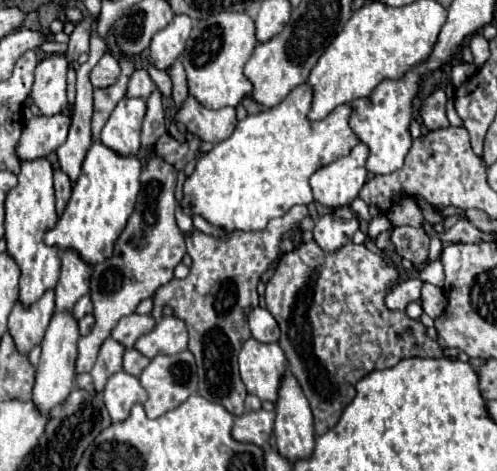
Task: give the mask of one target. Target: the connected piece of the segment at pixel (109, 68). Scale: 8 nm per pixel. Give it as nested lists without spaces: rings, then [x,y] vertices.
[[[103,54],[101,60],[97,62],[97,66],[91,70],[91,84],[93,88],[107,88],[107,86],[113,86],[119,78],[119,72],[121,72],[121,66],[119,66],[119,60],[113,56],[113,54]]]

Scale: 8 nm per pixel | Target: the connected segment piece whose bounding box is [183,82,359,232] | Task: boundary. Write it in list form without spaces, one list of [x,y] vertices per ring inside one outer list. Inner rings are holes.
[[[305,82],[291,90],[279,106],[241,120],[227,140],[215,144],[209,154],[197,160],[193,176],[183,186],[185,212],[199,214],[227,232],[263,230],[271,218],[287,214],[291,206],[311,204],[309,176],[359,144],[347,124],[351,116],[349,104],[337,106],[325,120],[311,122],[307,118],[311,98],[313,90]],[[189,202],[195,204],[193,210],[187,206]]]

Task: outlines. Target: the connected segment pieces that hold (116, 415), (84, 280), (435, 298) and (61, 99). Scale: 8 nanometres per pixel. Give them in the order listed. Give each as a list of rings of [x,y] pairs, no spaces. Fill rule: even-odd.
[[[117,372],[109,378],[109,382],[103,388],[103,402],[109,410],[111,422],[123,422],[127,420],[127,414],[131,412],[131,406],[135,402],[143,404],[147,400],[147,392],[139,384],[139,380],[127,372]]]
[[[65,250],[61,254],[61,276],[55,288],[57,312],[71,312],[75,302],[89,292],[91,266],[85,264],[77,252]]]
[[[425,284],[421,292],[421,306],[423,306],[423,312],[429,314],[431,318],[437,318],[439,314],[443,314],[447,306],[447,298],[445,298],[443,289],[433,284]]]
[[[51,54],[49,58],[41,60],[35,68],[35,84],[31,90],[31,98],[43,116],[55,116],[65,110],[67,68],[69,68],[67,58],[57,54]]]

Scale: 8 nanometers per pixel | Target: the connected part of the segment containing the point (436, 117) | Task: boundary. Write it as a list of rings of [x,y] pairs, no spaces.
[[[437,90],[423,104],[421,116],[423,116],[423,122],[425,122],[425,126],[429,130],[439,130],[439,128],[447,128],[449,126],[449,120],[447,120],[447,114],[445,114],[445,102],[447,102],[445,92]]]

